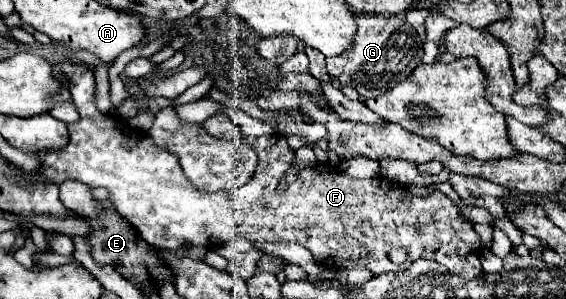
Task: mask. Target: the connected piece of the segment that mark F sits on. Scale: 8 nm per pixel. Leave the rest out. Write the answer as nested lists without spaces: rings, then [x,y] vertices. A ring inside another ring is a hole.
[[[64,61],[64,63],[56,63],[54,71],[64,73],[68,75],[68,79],[72,79],[70,93],[80,119],[74,123],[68,123],[66,147],[56,151],[34,153],[42,161],[42,167],[38,169],[38,173],[44,175],[46,179],[52,179],[52,183],[56,185],[60,185],[62,181],[74,179],[90,187],[106,187],[120,215],[126,217],[140,231],[140,237],[146,239],[152,247],[162,247],[170,251],[178,251],[186,245],[218,249],[222,245],[228,245],[236,237],[244,237],[248,241],[258,241],[258,243],[266,243],[266,241],[298,243],[310,249],[318,265],[330,271],[366,267],[374,275],[378,275],[382,271],[402,271],[410,267],[418,257],[426,257],[446,265],[450,273],[466,281],[472,281],[483,274],[480,263],[482,253],[480,237],[476,235],[474,227],[468,221],[464,221],[464,217],[458,213],[458,207],[438,189],[430,191],[424,197],[416,197],[406,187],[400,187],[384,177],[352,179],[346,173],[342,173],[342,169],[320,163],[314,169],[304,169],[292,187],[288,187],[286,191],[279,191],[278,185],[290,167],[295,151],[286,143],[284,135],[268,135],[268,137],[246,137],[248,143],[258,153],[258,167],[256,167],[254,179],[250,179],[246,185],[234,191],[204,193],[196,187],[190,187],[188,177],[184,175],[176,155],[154,147],[152,141],[144,137],[144,133],[134,133],[132,129],[128,129],[128,125],[122,125],[120,121],[112,121],[110,113],[102,113],[96,107],[96,81],[94,81],[92,69],[78,67],[70,61]],[[392,249],[406,251],[404,263],[394,263],[390,259]]]

